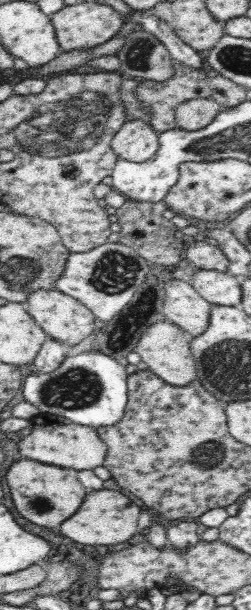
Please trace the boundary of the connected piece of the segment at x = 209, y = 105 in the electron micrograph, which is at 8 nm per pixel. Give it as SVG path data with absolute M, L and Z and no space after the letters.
M211 97L191 99L176 108L176 128L196 131L213 122L222 106Z

